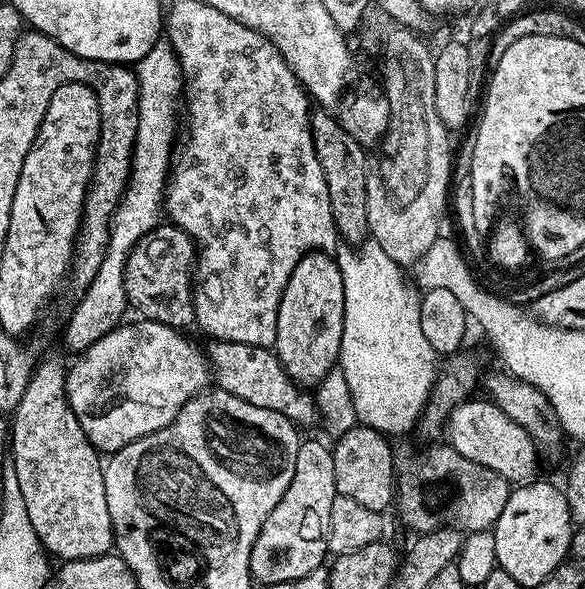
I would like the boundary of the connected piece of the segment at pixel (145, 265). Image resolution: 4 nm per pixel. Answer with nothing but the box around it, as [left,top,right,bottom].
[125,223,195,331]

